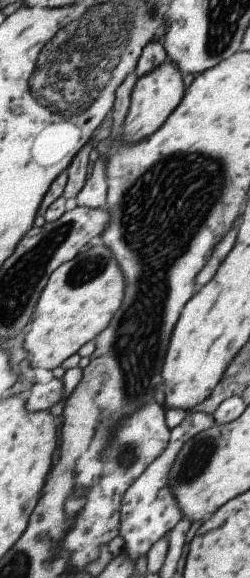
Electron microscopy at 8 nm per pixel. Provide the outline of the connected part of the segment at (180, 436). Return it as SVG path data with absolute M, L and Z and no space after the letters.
M202 411L188 412L184 420L170 429L168 444L164 448L164 452L158 455L156 460L152 460L150 464L142 471L142 474L124 492L122 500L120 500L120 522L118 522L118 536L122 538L122 549L126 552L126 556L135 562L144 556L150 546L159 538L162 538L166 532L181 519L182 514L176 506L176 500L172 498L170 490L168 490L168 470L178 454L178 450L182 448L182 444L190 438L194 438L198 432L204 432L206 428L214 426L212 416Z

